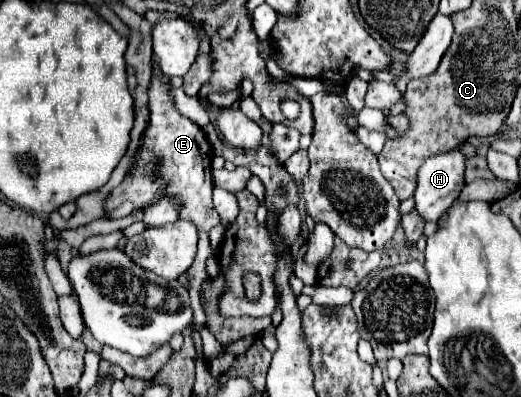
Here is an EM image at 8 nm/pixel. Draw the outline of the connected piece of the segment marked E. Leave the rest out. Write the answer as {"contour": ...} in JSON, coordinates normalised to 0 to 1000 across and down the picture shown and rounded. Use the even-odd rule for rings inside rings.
{"contour":[[[305,171],[294,176],[294,202],[286,217],[286,257],[290,257],[290,302],[286,322],[278,332],[278,363],[271,378],[271,418],[263,418],[263,438],[251,453],[240,453],[228,463],[209,499],[202,504],[202,534],[221,529],[232,509],[251,504],[263,514],[263,524],[274,524],[274,514],[294,514],[309,494],[340,494],[351,504],[347,549],[370,549],[382,584],[401,584],[413,564],[420,564],[420,539],[405,519],[405,479],[409,479],[409,448],[405,448],[405,403],[409,403],[409,373],[397,358],[390,327],[363,302],[359,292],[344,287],[332,272],[332,257],[321,237],[324,196],[305,181]],[[301,393],[309,393],[309,418],[298,418]],[[321,463],[313,484],[305,484],[305,469]]]}

